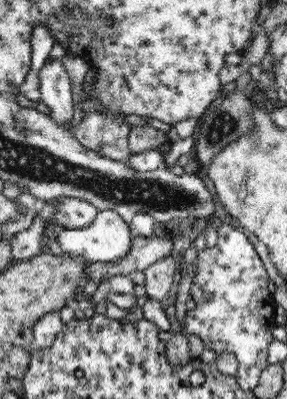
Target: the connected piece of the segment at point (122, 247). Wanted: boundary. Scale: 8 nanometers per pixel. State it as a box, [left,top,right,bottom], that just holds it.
[54,210,132,262]

